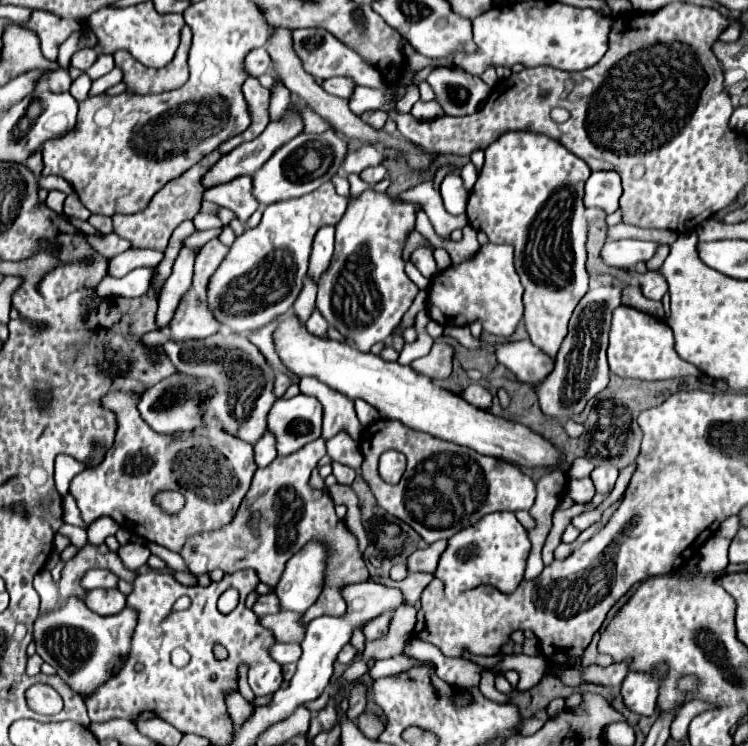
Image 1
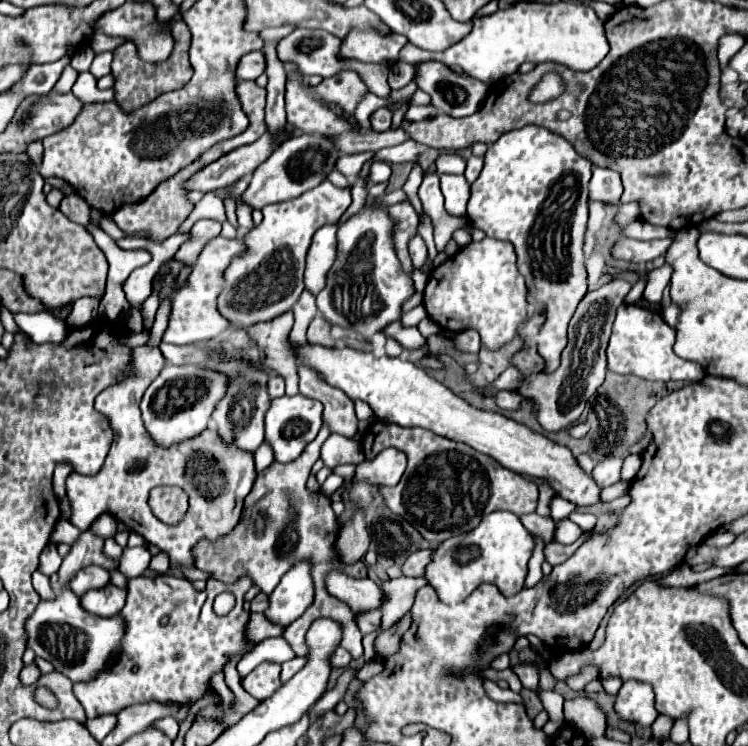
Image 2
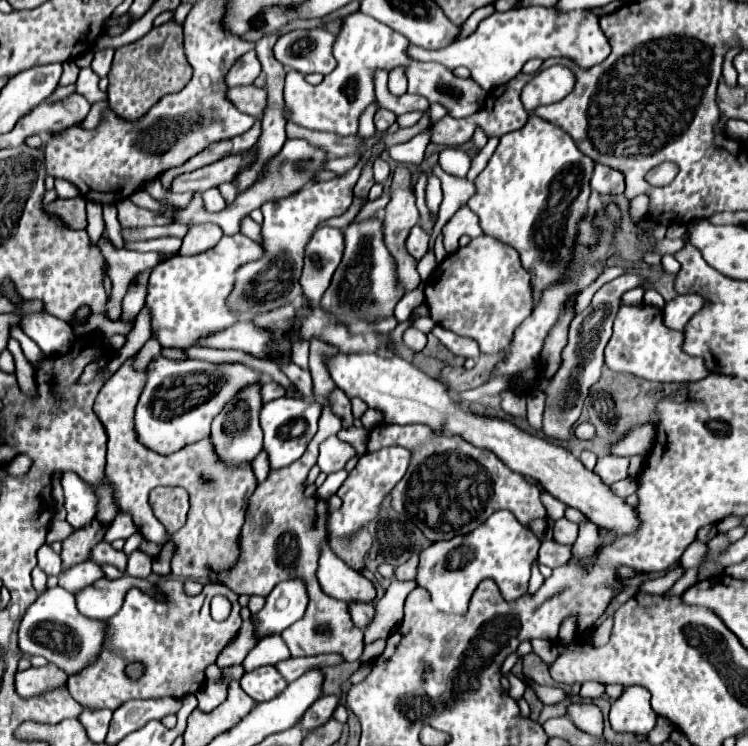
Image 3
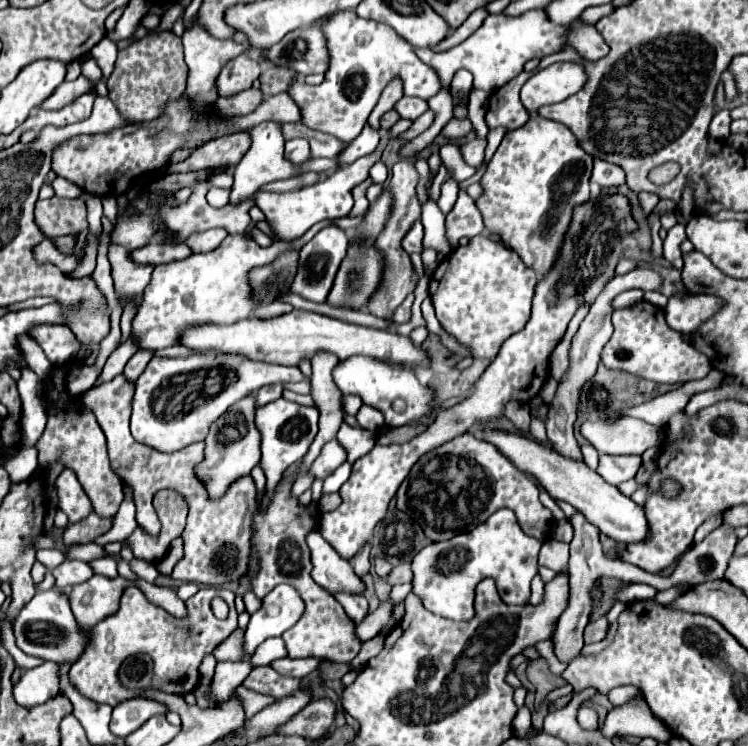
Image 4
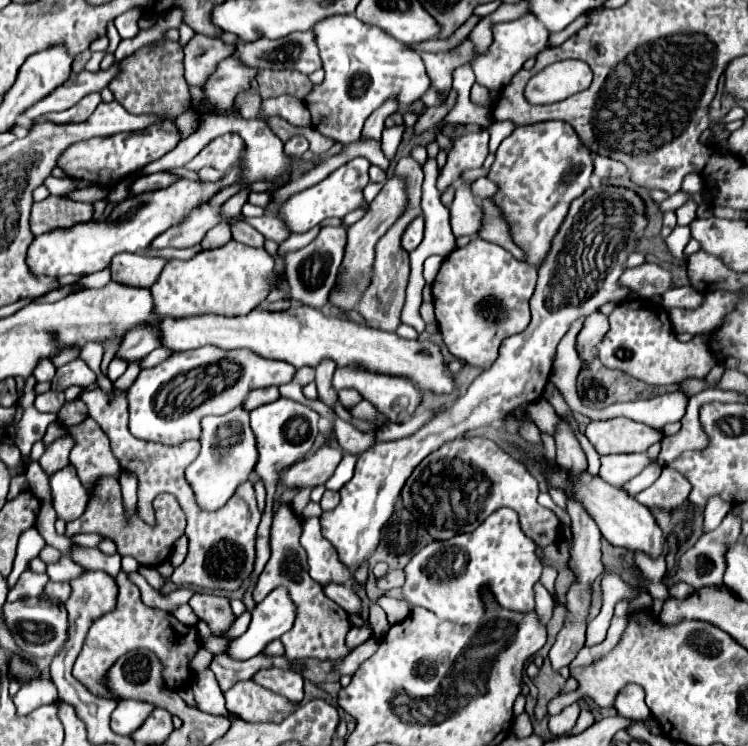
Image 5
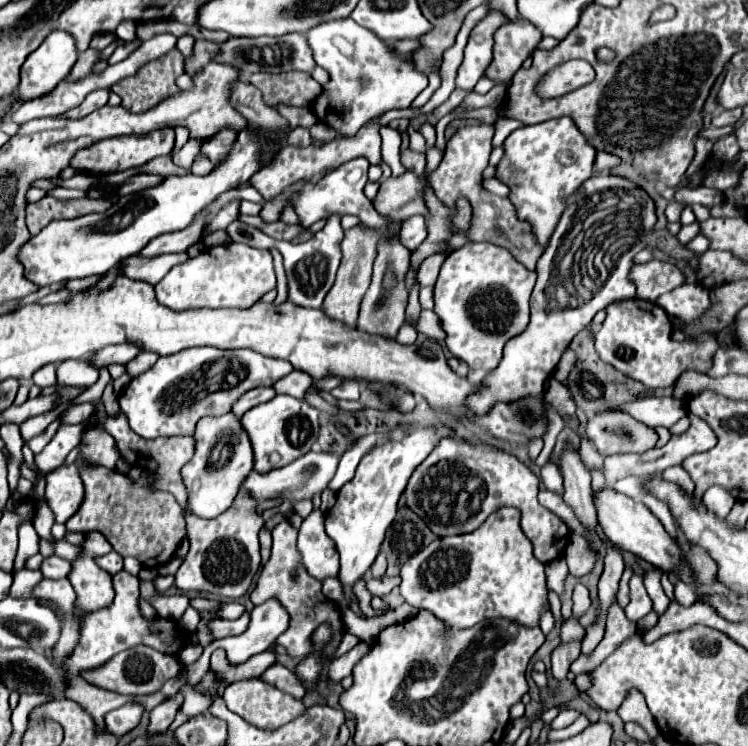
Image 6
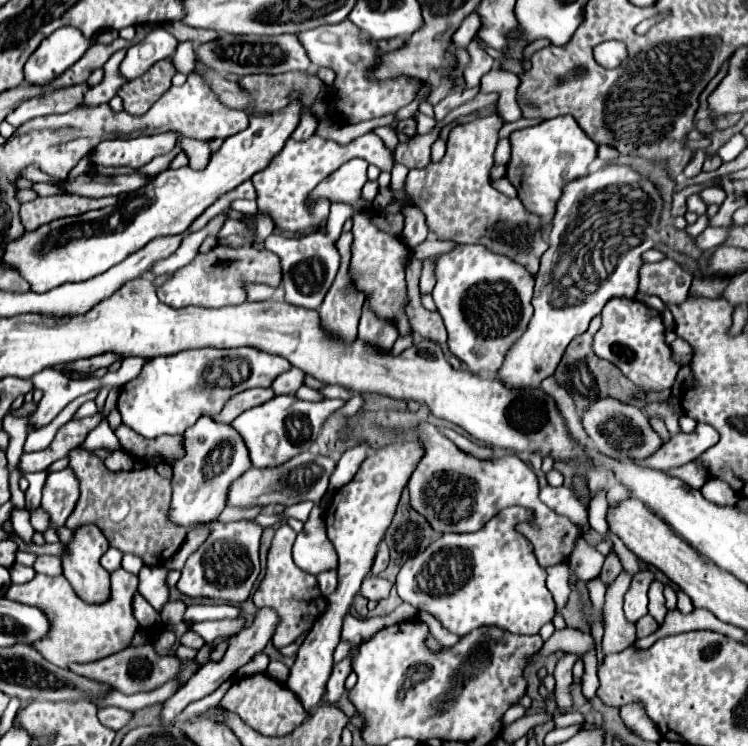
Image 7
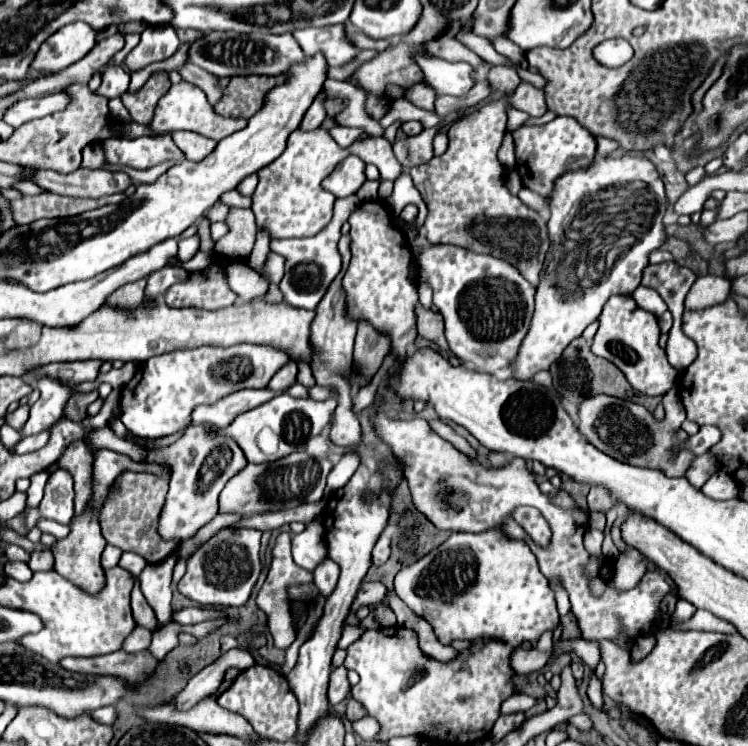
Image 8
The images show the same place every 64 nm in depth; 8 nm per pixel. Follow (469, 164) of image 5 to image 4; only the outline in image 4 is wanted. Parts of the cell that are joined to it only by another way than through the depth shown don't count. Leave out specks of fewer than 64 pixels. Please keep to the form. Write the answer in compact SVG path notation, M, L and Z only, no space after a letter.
M474 138L474 140L466 142L460 150L462 150L464 160L466 160L470 166L476 168L476 166L484 160L484 148L486 148L486 140L478 140L478 138Z

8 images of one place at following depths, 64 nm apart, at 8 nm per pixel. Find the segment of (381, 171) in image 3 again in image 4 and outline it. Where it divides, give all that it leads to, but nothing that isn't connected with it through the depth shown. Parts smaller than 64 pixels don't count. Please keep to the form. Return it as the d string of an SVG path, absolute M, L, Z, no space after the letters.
M376 162L376 164L370 168L370 178L372 178L374 182L380 182L380 184L384 184L384 182L388 180L388 168L384 166L384 162Z

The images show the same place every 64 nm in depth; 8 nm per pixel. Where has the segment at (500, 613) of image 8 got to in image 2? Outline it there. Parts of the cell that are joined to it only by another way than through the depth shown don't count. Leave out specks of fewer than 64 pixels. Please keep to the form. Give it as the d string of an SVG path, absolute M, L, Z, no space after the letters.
M492 512L478 524L478 528L460 536L452 536L446 542L438 544L430 568L424 576L428 584L436 588L440 600L446 604L462 602L482 582L498 586L504 596L514 596L516 592L520 592L520 588L524 588L532 548L532 534L512 512Z

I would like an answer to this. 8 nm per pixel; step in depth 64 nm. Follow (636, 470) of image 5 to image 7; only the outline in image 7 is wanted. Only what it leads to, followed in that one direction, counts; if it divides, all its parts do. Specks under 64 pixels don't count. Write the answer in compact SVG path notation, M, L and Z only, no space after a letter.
M696 424L694 432L672 436L670 442L666 442L662 448L658 448L656 454L652 454L644 460L630 460L630 462L644 466L644 468L670 470L674 466L692 462L702 452L706 452L710 446L714 446L716 442L718 442L718 432L710 424Z

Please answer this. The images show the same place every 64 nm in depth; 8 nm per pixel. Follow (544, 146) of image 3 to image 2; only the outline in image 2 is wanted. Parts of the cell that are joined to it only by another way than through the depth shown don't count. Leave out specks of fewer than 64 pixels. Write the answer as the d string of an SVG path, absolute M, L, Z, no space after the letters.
M524 126L522 130L510 130L502 134L498 142L488 146L484 156L484 168L478 180L472 184L472 196L468 202L468 216L476 228L484 230L488 238L512 242L516 248L516 266L526 280L526 300L530 306L530 314L546 316L536 338L538 354L546 360L546 374L558 368L562 348L566 346L568 322L588 290L582 244L588 220L590 172L592 164L580 158L568 144L568 140L558 134L550 134L542 126Z

